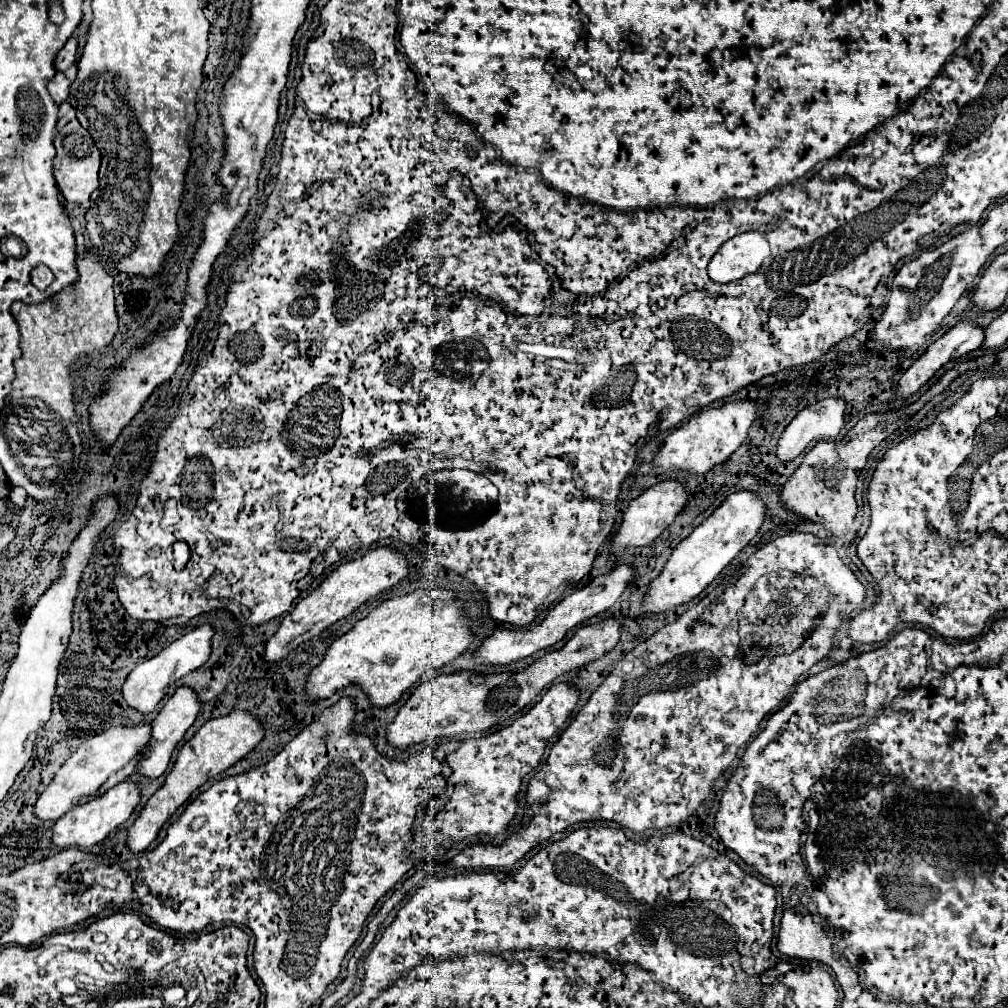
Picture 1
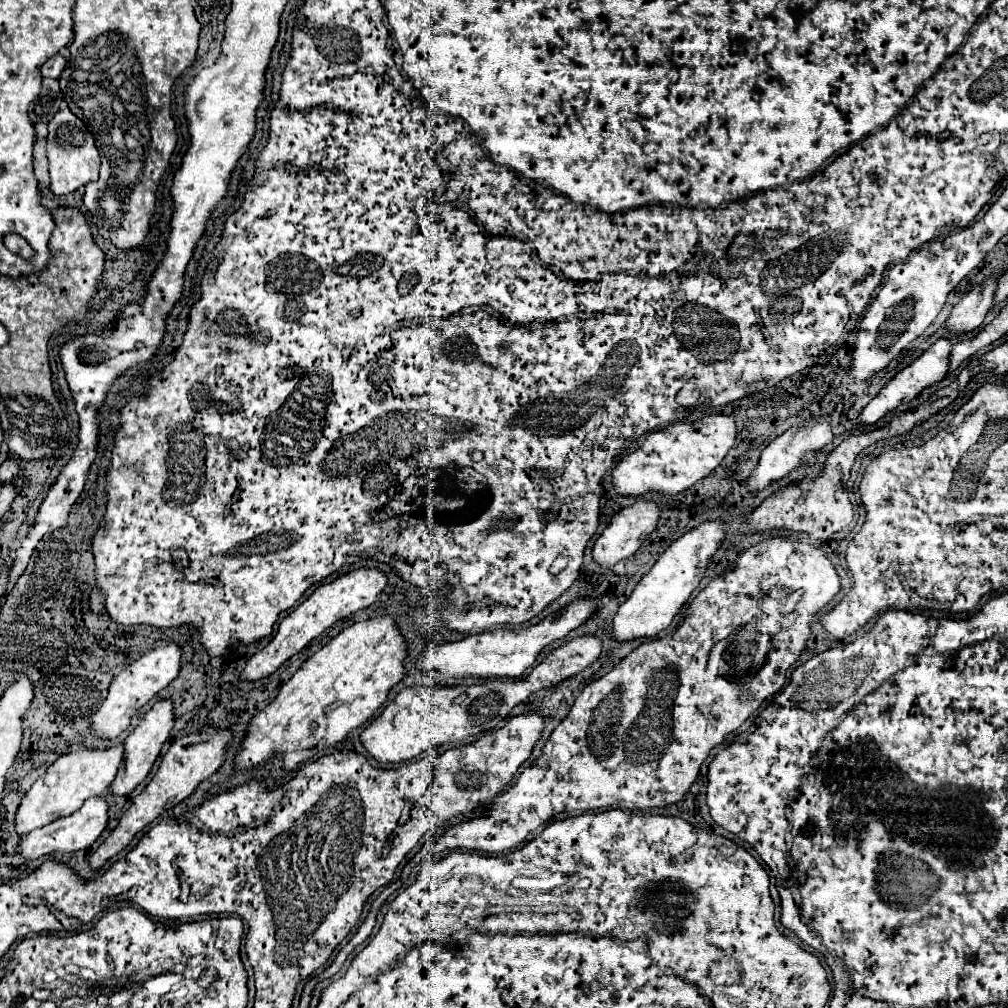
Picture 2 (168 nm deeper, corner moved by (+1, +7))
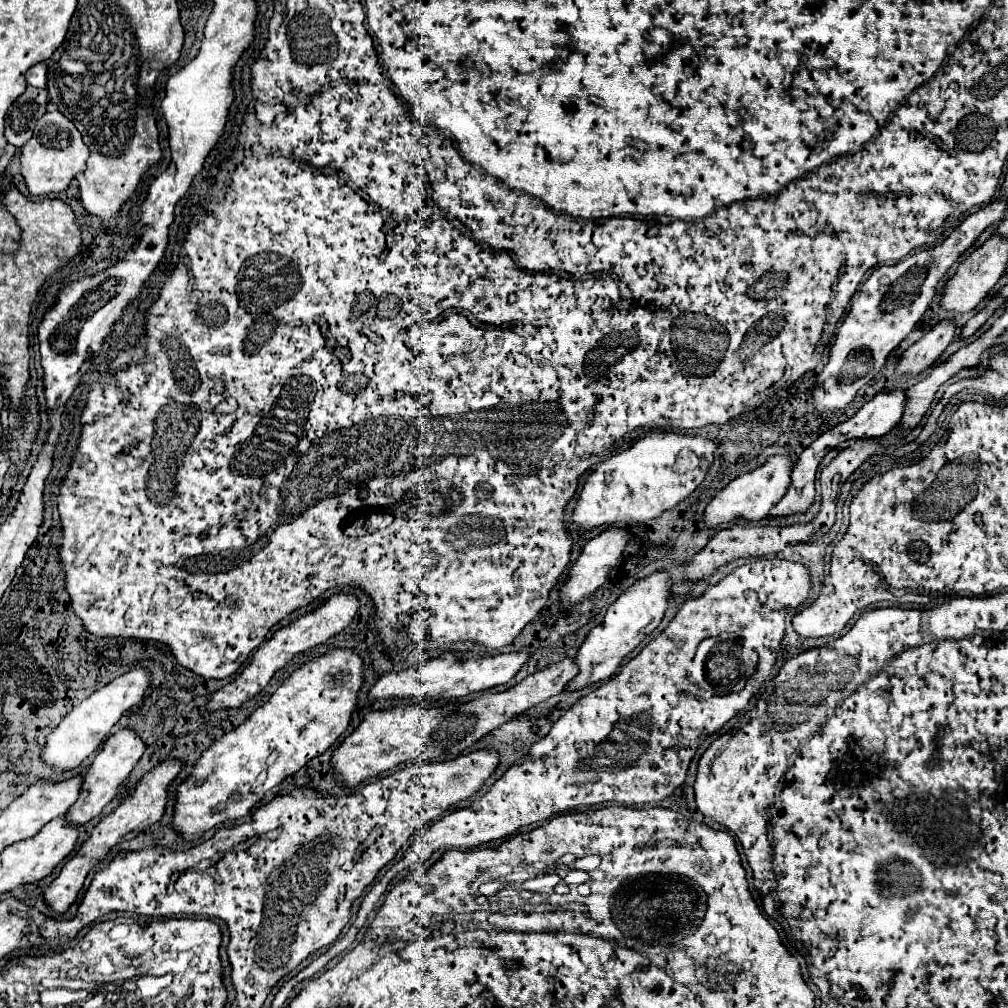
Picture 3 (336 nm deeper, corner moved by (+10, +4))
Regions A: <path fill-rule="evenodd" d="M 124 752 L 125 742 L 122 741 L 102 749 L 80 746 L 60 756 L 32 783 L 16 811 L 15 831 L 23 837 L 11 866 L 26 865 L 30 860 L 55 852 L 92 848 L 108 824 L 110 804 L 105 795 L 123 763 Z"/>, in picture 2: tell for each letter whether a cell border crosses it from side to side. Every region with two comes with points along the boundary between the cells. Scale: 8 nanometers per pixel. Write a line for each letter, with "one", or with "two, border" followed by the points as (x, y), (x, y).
A: two, border (104, 797), (93, 795), (68, 815), (57, 817), (51, 822), (23, 835)

